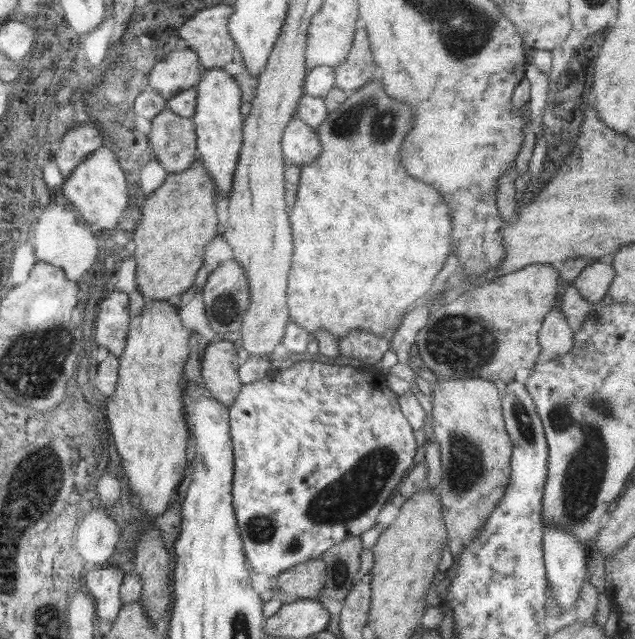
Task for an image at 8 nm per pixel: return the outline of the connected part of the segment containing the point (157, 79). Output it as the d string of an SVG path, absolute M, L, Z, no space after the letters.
M184 46L182 51L174 51L154 65L150 73L150 89L158 91L168 101L177 93L194 87L206 70L196 53Z

